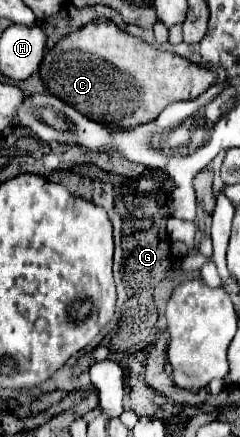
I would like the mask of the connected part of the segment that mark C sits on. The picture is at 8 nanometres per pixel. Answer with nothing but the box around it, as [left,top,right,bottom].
[41,18,215,128]

